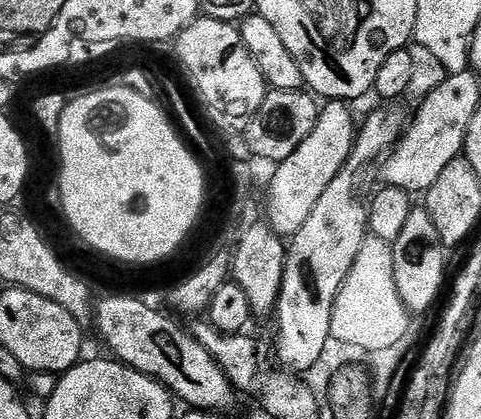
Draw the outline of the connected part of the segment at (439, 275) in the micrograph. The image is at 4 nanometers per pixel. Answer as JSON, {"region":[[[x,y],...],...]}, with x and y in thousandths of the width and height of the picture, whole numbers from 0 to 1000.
{"region":[[[886,494],[857,496],[850,532],[817,578],[817,656],[825,656],[825,695],[857,749],[879,747],[913,709],[921,690],[921,659],[929,652],[929,623],[921,616],[925,587],[900,542],[900,523]]]}

